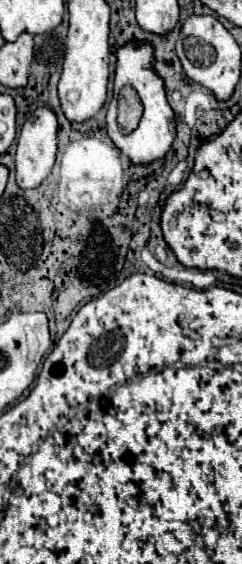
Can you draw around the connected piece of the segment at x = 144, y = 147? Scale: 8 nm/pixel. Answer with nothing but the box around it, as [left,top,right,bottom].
[107,44,175,166]

